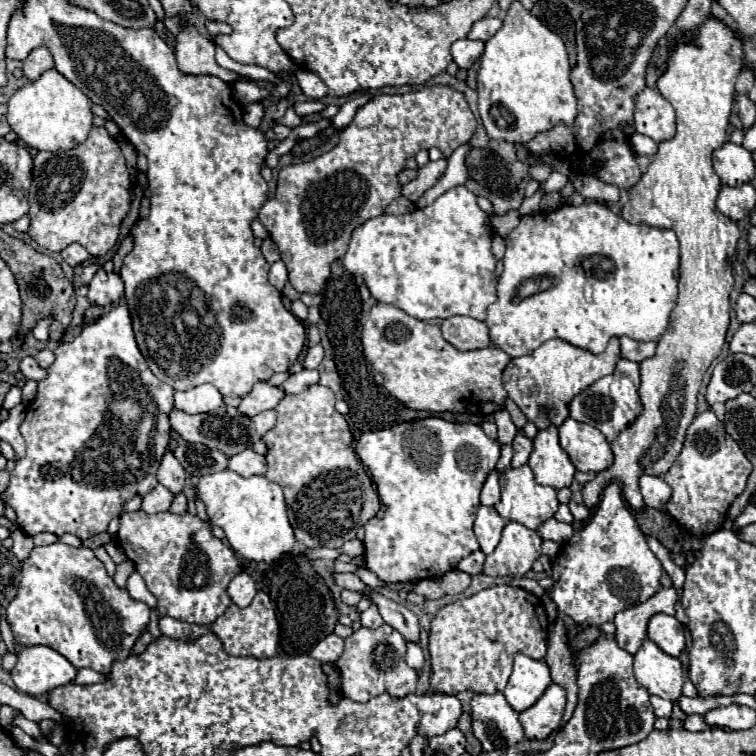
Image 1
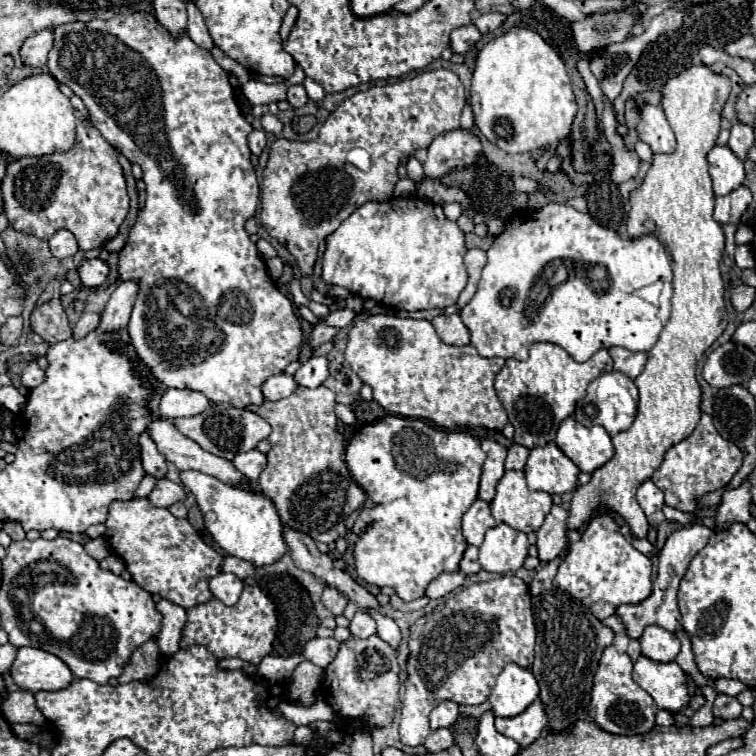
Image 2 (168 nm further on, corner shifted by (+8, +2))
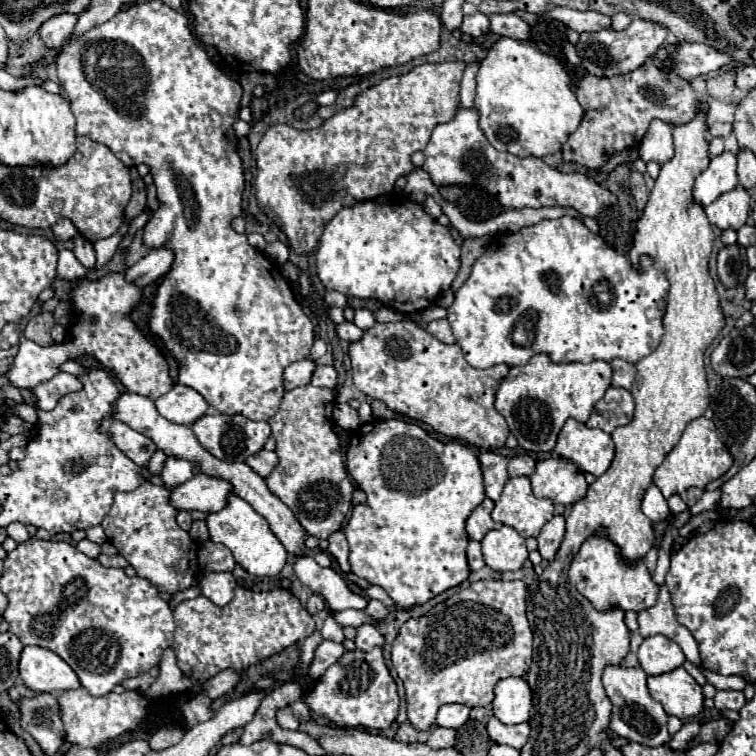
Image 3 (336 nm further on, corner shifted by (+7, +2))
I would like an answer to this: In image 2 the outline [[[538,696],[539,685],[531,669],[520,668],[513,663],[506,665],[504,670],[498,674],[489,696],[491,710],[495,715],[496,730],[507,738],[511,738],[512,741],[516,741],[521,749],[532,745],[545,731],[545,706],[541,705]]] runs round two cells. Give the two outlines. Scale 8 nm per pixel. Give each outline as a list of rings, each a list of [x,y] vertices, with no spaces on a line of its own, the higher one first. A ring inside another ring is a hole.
[[[510,663],[498,674],[489,696],[495,717],[514,718],[539,696],[539,685],[531,669]]]
[[[539,699],[514,718],[495,717],[494,719],[496,730],[512,741],[516,741],[521,749],[526,749],[536,742],[545,731],[545,725],[545,706],[541,705]]]

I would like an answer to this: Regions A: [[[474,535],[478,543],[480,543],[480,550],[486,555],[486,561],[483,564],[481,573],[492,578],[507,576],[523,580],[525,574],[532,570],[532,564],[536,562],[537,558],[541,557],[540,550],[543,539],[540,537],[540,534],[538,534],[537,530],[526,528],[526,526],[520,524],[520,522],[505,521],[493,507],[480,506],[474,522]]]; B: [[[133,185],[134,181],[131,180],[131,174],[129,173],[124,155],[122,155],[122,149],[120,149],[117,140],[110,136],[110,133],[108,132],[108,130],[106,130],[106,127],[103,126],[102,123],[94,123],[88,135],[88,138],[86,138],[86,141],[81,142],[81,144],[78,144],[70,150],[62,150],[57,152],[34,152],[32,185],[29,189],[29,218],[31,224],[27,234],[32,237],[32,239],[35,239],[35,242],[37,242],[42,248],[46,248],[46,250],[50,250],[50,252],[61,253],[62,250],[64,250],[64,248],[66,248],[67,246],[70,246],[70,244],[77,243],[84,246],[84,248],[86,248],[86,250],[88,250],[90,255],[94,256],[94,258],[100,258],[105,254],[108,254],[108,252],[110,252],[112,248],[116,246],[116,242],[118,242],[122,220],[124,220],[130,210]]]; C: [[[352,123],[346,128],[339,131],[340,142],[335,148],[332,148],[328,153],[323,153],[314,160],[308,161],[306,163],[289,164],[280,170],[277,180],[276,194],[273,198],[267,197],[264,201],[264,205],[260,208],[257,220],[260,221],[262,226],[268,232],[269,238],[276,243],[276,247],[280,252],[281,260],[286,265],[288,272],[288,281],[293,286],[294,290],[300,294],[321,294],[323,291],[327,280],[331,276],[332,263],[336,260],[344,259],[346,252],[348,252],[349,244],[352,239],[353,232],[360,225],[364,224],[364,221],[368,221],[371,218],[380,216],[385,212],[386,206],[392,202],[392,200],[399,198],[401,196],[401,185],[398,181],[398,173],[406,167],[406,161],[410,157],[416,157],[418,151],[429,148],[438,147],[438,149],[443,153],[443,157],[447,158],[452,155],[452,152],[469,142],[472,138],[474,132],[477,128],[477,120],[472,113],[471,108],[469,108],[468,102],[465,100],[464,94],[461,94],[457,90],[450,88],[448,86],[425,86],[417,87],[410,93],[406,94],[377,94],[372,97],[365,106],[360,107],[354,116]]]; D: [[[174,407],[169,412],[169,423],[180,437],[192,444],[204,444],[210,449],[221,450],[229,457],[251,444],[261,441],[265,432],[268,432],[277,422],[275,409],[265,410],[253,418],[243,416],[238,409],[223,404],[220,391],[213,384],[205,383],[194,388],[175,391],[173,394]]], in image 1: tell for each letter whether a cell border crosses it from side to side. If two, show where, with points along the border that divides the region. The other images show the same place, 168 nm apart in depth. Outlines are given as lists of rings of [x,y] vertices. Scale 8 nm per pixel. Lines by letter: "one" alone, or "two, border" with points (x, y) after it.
A: two, border (507, 521), (501, 529), (498, 543), (486, 555)
B: one
C: one
D: two, border (223, 404), (214, 410), (193, 414), (174, 407)

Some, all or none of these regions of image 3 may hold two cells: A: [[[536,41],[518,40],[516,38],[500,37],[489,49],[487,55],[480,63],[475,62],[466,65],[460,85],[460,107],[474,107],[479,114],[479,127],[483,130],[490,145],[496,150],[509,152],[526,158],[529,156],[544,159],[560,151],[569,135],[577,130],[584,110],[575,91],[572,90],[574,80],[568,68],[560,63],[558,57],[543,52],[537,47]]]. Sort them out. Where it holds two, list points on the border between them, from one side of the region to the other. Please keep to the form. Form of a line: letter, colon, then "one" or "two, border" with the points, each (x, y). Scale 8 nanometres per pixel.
A: two, border (479, 63), (475, 74), (474, 106)

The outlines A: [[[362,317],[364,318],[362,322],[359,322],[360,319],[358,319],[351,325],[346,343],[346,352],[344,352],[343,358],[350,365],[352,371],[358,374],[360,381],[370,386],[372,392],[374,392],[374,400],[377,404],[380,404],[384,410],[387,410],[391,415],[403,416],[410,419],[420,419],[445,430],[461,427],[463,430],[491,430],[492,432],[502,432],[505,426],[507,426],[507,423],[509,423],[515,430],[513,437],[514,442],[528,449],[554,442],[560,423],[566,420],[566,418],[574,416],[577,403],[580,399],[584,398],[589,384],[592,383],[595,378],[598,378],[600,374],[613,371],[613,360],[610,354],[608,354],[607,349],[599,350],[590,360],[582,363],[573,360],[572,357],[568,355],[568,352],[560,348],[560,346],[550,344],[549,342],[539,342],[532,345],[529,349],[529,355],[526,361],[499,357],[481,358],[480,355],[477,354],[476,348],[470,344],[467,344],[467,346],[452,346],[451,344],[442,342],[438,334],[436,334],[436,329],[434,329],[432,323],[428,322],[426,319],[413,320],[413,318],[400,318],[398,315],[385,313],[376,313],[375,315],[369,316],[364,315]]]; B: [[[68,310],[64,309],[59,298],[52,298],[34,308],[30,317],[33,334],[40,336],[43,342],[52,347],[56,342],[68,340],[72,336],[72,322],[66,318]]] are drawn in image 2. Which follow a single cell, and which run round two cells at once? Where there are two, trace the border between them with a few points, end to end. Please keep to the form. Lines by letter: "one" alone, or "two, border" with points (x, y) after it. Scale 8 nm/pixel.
A: two, border (506, 359), (495, 375), (494, 389), (509, 422)
B: one

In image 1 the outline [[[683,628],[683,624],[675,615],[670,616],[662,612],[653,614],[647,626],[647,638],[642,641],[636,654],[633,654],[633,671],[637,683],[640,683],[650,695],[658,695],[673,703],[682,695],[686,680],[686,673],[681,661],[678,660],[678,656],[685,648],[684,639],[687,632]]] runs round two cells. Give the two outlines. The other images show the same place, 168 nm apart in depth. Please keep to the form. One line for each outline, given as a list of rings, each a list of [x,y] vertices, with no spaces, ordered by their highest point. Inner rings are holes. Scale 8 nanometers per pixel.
[[[653,614],[647,626],[647,638],[655,642],[662,651],[670,656],[678,657],[685,648],[687,632],[675,615]]]
[[[646,638],[633,654],[634,677],[650,695],[658,695],[675,703],[682,695],[686,680],[686,673],[678,659]]]

